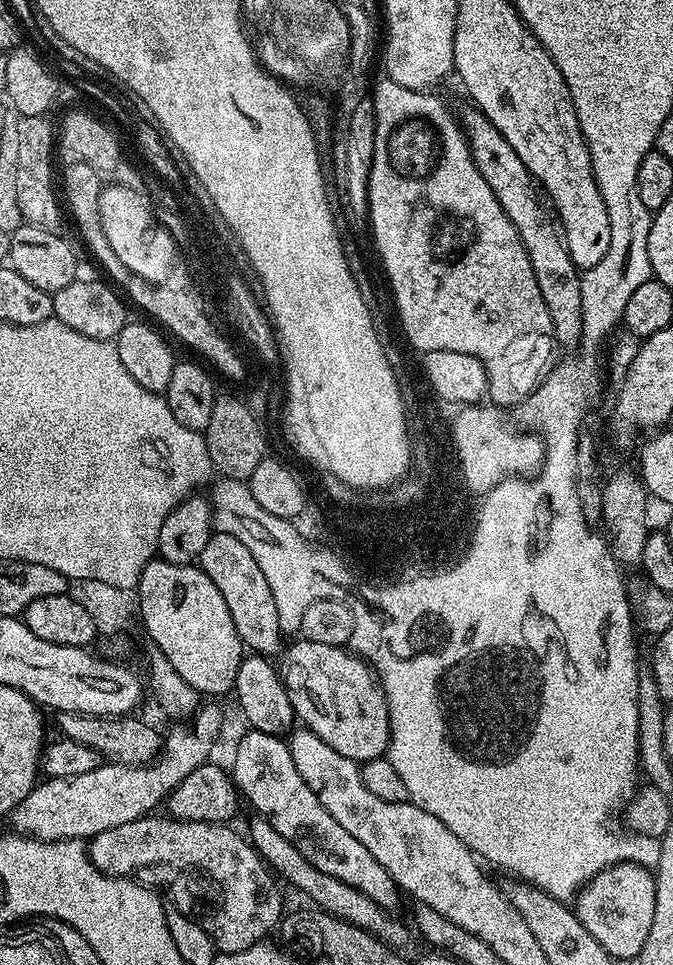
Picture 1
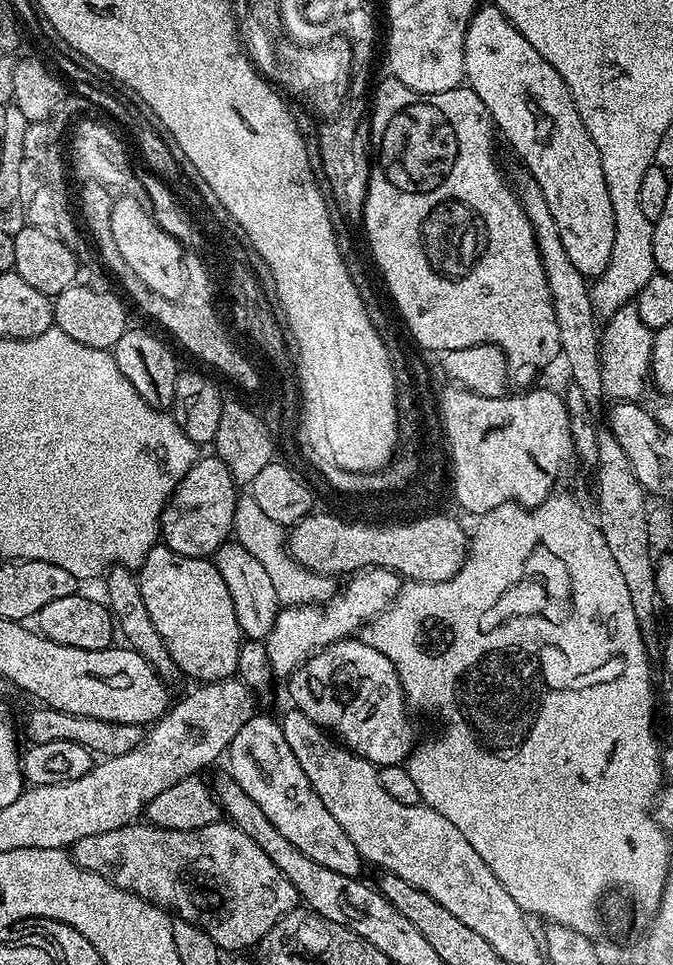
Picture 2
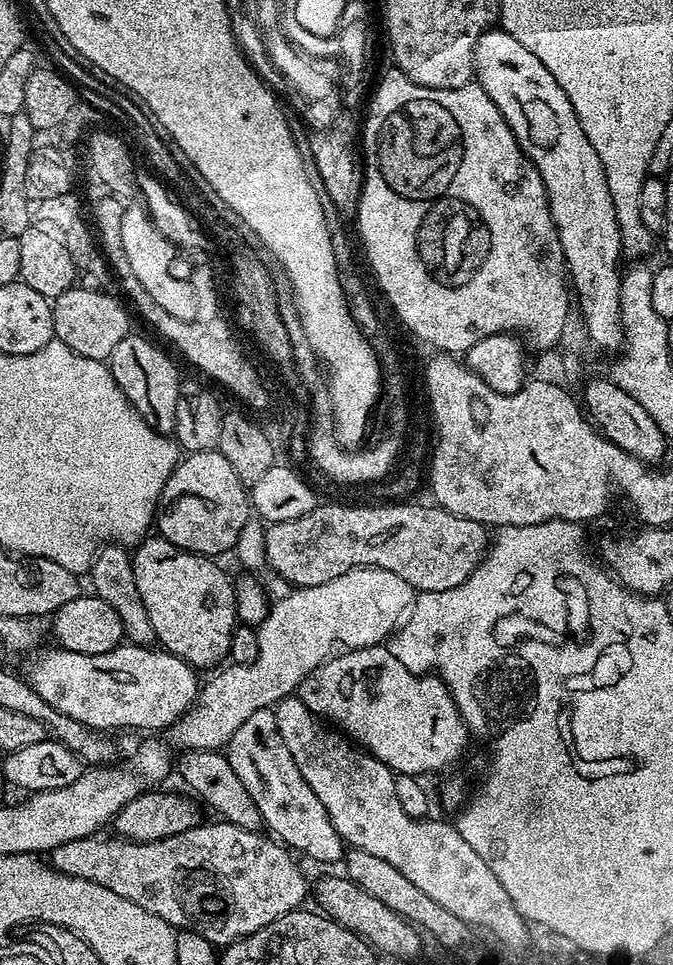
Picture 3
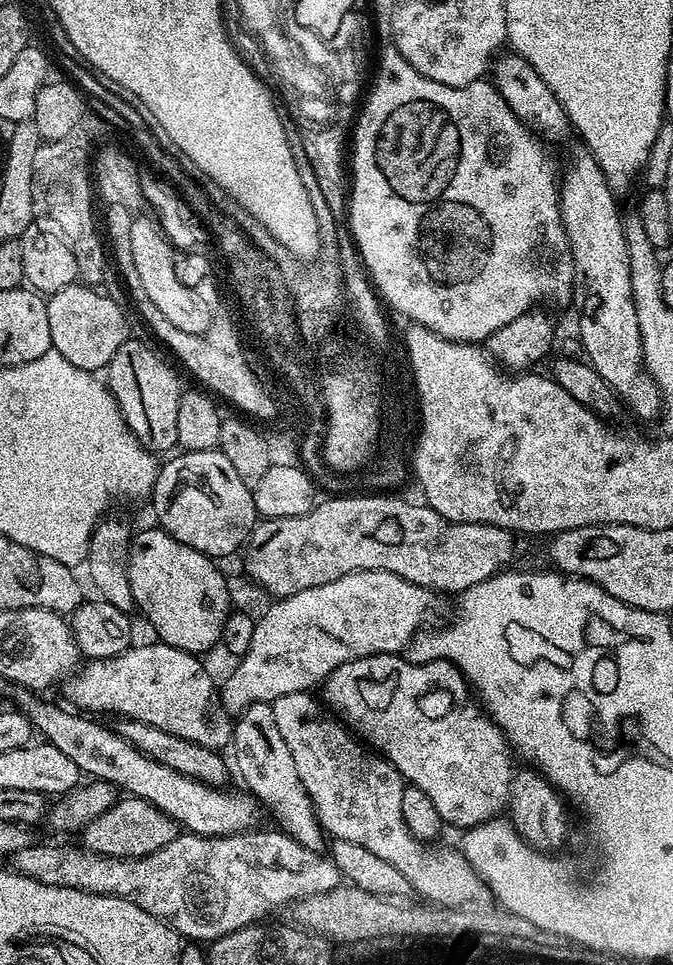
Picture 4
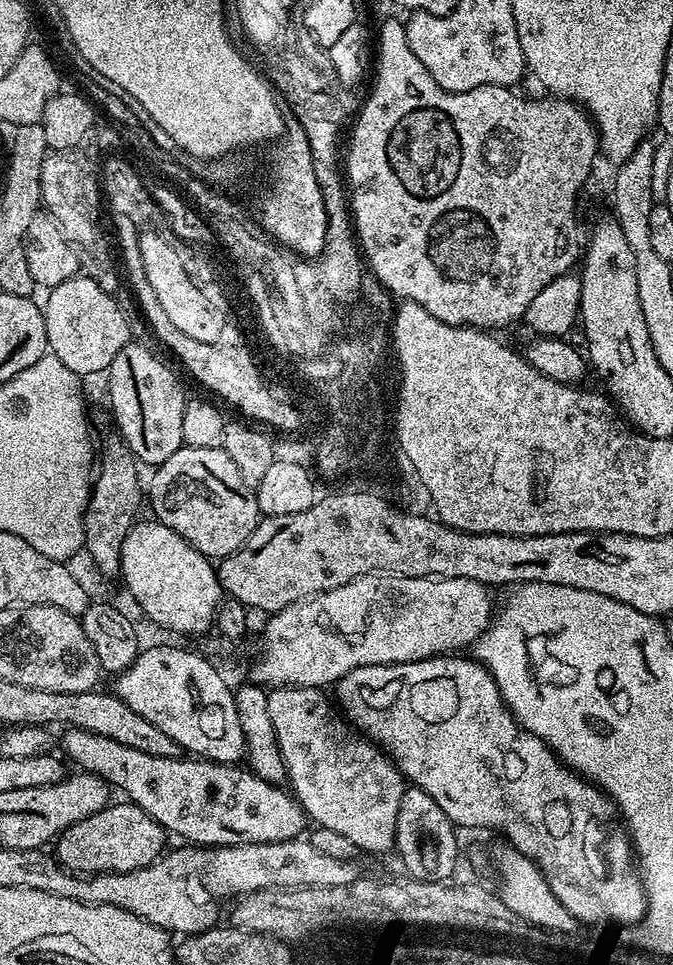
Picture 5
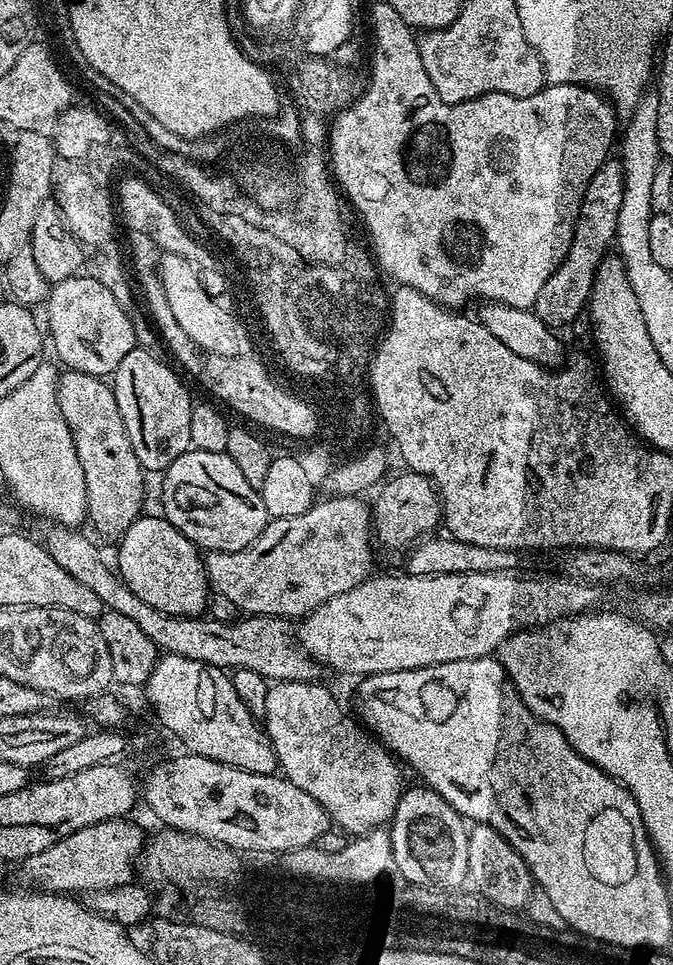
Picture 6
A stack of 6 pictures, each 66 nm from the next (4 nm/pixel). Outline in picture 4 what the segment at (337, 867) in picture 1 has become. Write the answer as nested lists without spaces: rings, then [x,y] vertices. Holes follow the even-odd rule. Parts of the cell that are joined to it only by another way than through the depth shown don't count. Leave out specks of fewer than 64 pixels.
[[[251,704],[245,712],[239,713],[232,729],[230,752],[236,755],[234,768],[240,771],[244,779],[243,787],[266,809],[272,811],[277,820],[279,831],[285,832],[311,852],[323,853],[326,848],[326,833],[320,827],[316,816],[316,807],[312,804],[302,778],[298,778],[298,766],[294,766],[294,757],[290,754],[278,726],[274,723],[271,704]],[[325,840],[325,844],[324,844]]]

